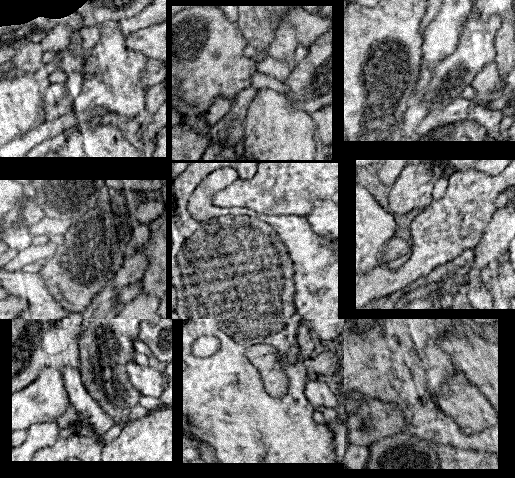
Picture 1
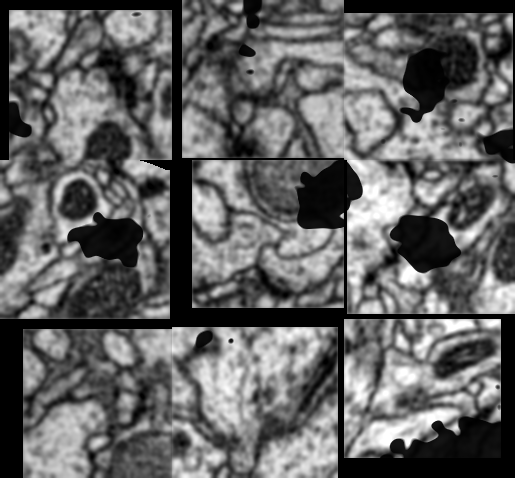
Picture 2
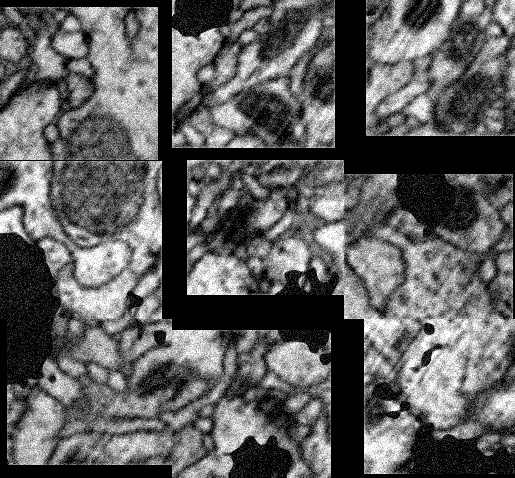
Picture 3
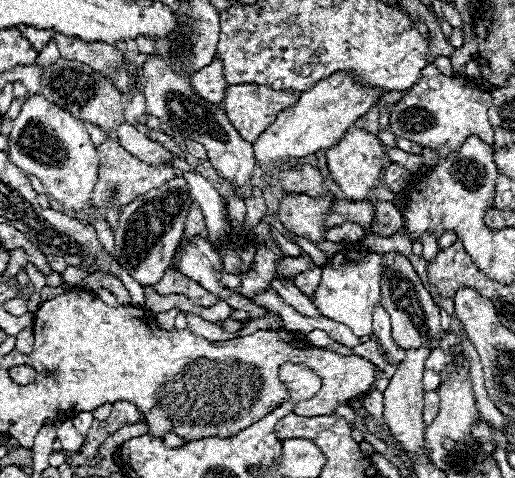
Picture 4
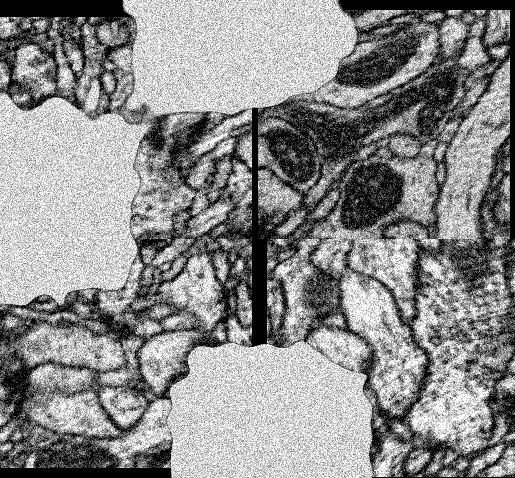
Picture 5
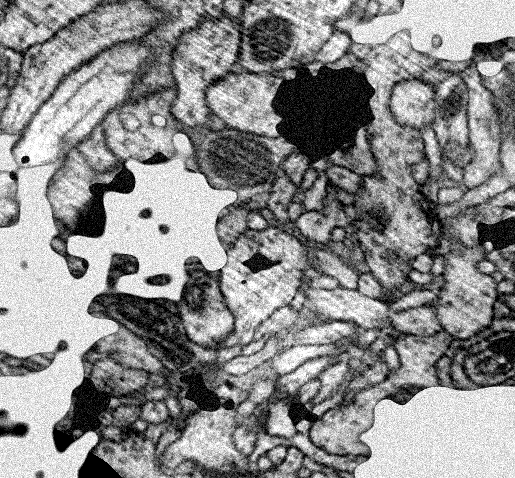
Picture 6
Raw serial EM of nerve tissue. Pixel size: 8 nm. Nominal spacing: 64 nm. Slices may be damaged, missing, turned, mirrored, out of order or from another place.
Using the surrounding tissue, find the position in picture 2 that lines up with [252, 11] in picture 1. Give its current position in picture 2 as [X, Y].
[38, 158]

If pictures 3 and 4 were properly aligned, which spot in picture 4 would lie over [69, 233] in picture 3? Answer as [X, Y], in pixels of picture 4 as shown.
[266, 413]

